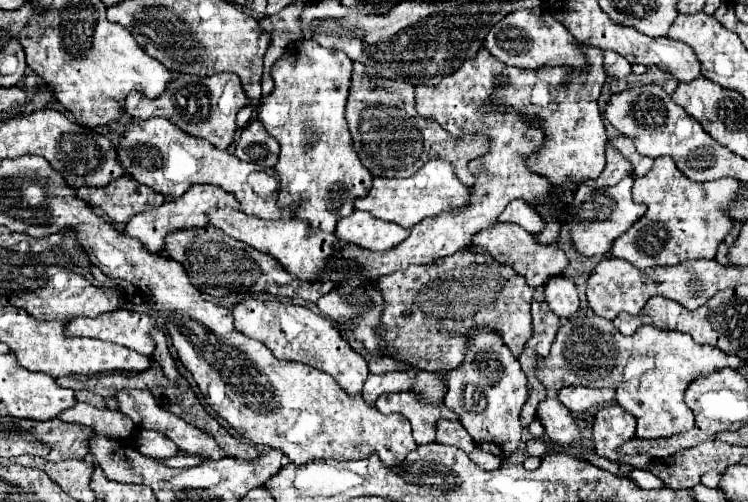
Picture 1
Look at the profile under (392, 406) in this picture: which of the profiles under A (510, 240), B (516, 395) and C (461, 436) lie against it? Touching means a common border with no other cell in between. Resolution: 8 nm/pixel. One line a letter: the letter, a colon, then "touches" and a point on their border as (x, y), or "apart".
A: apart
B: touches (451, 409)
C: touches (437, 424)

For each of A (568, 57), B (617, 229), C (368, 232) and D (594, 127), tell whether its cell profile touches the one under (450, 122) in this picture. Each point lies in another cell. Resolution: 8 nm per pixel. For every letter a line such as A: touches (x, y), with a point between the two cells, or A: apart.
A: touches (493, 56)
B: touches (595, 187)
C: touches (378, 251)
D: touches (544, 141)

